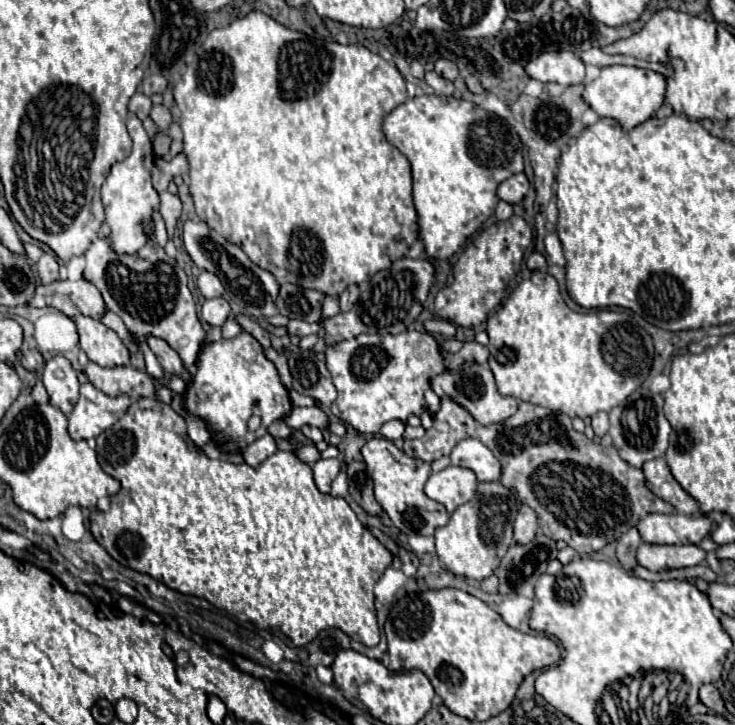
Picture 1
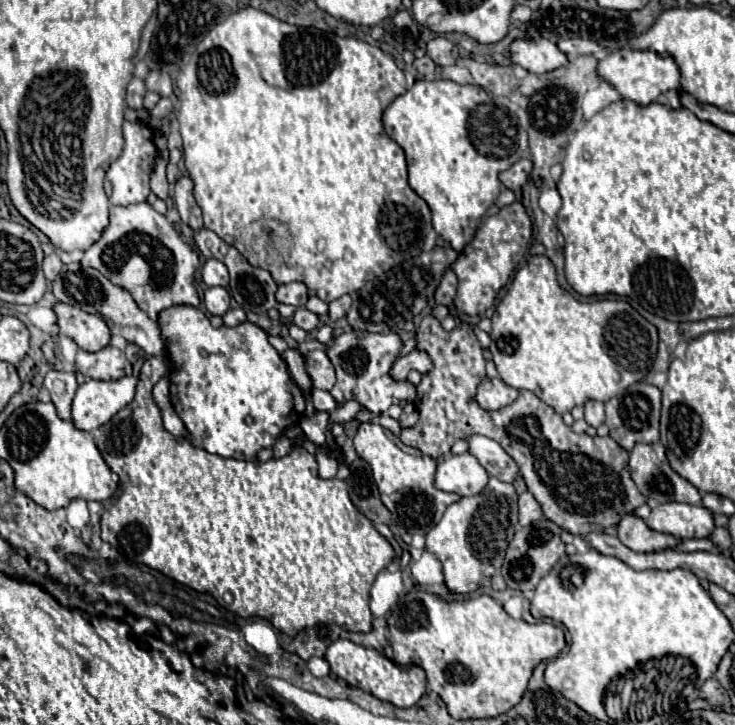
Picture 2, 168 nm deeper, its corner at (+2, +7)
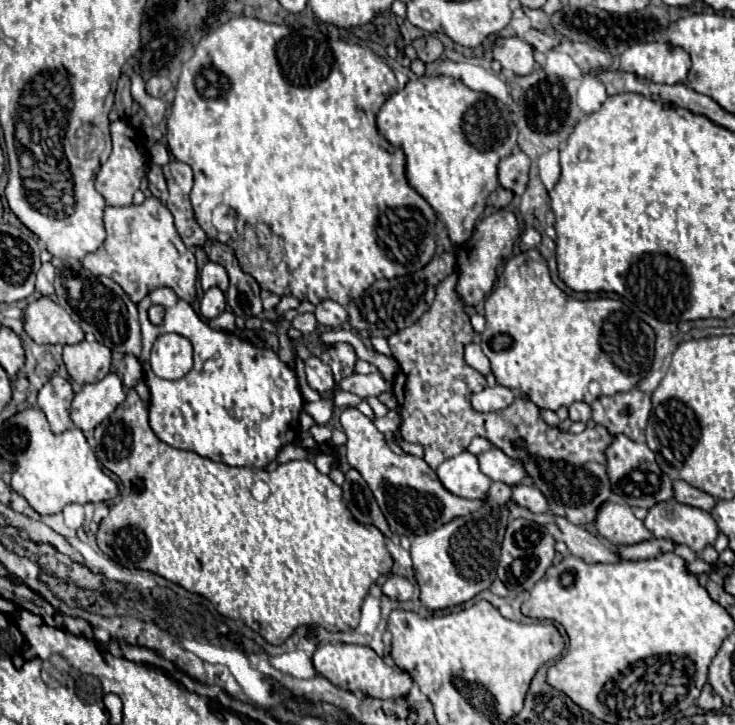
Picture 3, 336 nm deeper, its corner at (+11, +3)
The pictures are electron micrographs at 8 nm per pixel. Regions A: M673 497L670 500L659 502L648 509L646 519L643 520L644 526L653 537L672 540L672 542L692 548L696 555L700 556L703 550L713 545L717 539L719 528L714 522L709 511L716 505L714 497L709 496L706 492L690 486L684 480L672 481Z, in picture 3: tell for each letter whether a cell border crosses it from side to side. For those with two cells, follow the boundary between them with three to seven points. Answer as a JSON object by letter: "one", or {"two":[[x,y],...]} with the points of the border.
{"A":{"two":[[673,497],[681,503],[708,511]]}}

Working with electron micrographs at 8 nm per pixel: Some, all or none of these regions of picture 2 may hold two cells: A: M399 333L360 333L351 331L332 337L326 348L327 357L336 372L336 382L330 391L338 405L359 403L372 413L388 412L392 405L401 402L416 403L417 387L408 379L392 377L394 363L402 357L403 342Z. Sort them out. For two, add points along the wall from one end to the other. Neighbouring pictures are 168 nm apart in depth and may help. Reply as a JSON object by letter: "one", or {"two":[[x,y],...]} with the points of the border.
{"A":"one"}

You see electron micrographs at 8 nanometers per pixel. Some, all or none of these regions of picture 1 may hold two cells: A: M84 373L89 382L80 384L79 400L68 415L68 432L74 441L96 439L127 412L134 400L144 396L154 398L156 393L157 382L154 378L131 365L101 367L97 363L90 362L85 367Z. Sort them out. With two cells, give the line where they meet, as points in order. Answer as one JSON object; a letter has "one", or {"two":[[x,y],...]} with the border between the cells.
{"A":{"two":[[89,382],[106,394],[111,396],[126,394],[133,400]]}}

